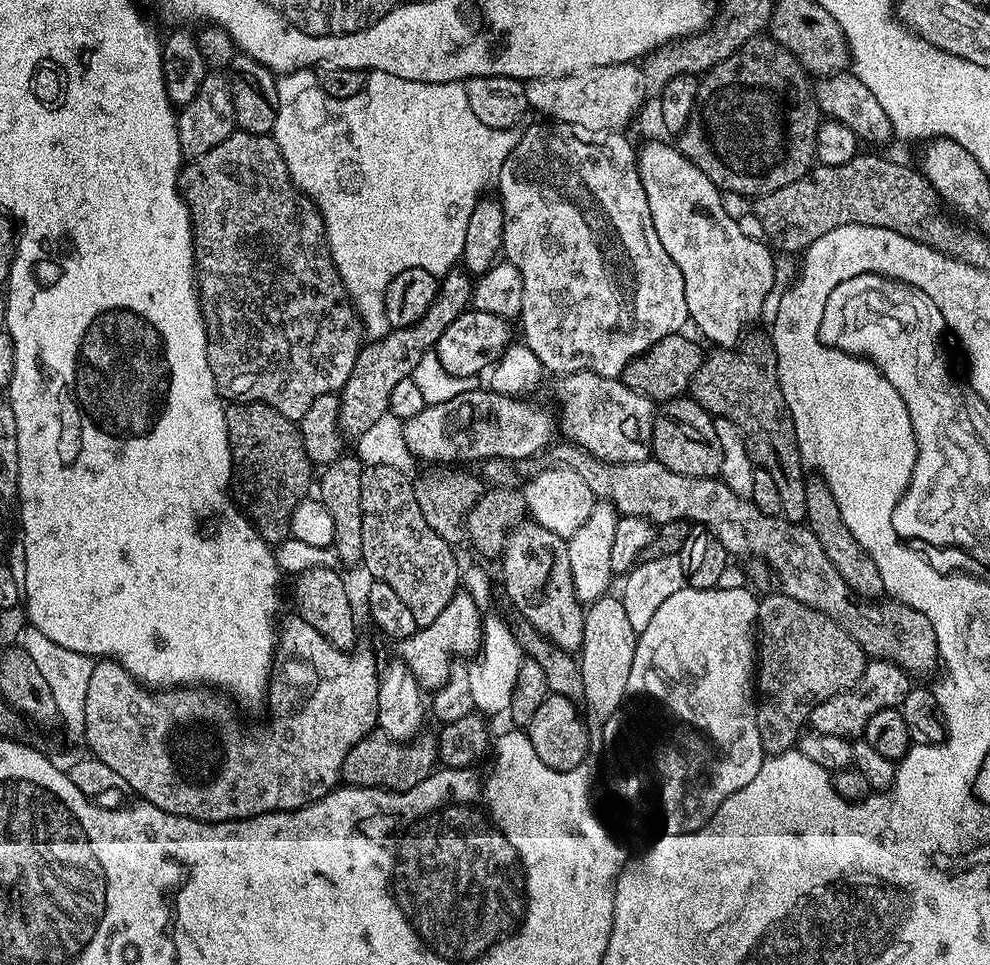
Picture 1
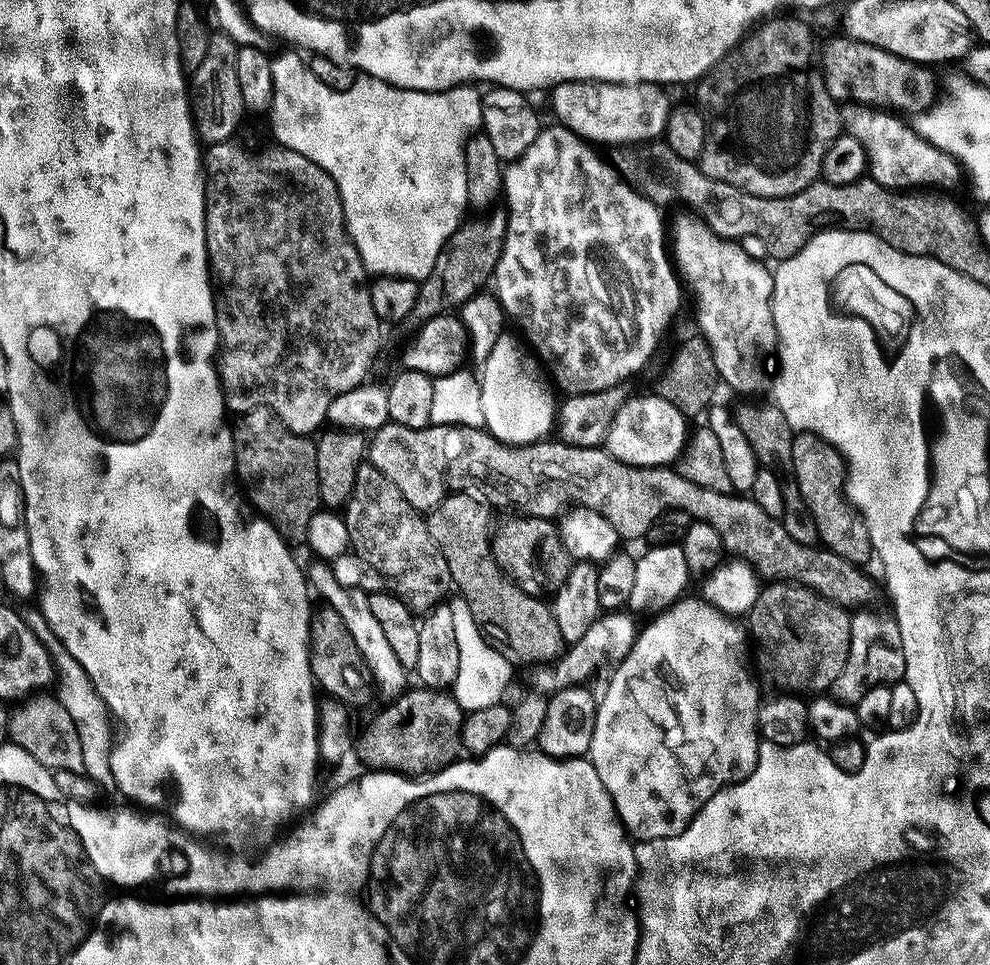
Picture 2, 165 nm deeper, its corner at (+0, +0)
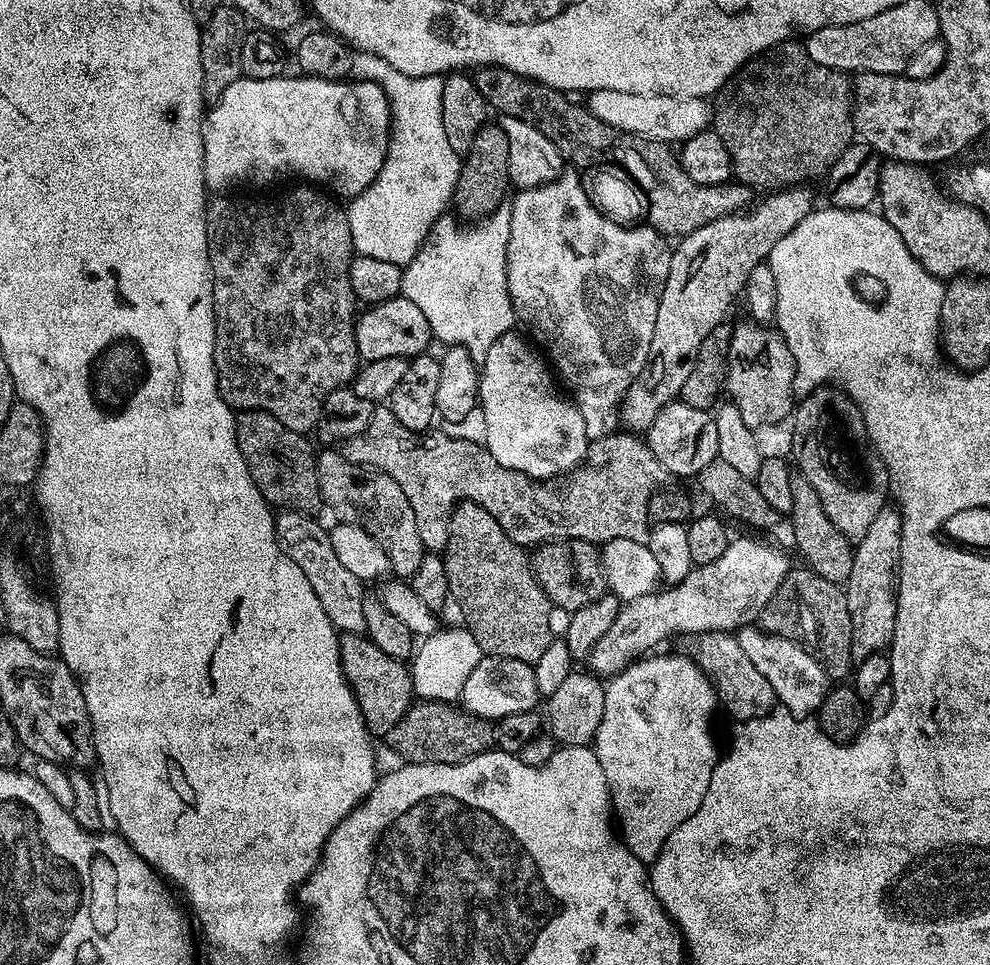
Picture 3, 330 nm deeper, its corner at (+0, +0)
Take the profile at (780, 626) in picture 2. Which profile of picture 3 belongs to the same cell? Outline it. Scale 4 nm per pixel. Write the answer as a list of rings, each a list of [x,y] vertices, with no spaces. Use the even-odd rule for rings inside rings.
[[[807,566],[793,567],[774,590],[770,602],[759,614],[758,624],[765,633],[795,640],[810,653],[813,661],[833,681],[840,682],[854,668],[852,623],[848,597],[841,585],[822,578]]]

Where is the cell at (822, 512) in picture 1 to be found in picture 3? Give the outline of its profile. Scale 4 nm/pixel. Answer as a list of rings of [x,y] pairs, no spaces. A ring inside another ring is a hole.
[[[839,386],[815,388],[795,405],[791,424],[793,432],[791,459],[799,475],[804,476],[806,482],[814,486],[818,498],[822,498],[822,510],[826,510],[826,518],[830,518],[830,522],[834,522],[834,526],[838,526],[838,530],[848,540],[853,542],[861,540],[866,530],[870,530],[874,518],[878,518],[878,514],[889,503],[890,474],[868,438],[864,419],[860,417],[860,407],[853,404],[848,399],[848,393]]]

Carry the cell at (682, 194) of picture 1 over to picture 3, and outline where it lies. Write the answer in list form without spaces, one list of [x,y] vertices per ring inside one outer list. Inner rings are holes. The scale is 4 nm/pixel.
[[[745,318],[740,325],[737,323],[733,327],[728,343],[726,392],[732,395],[729,396],[731,403],[738,406],[746,426],[761,430],[789,419],[794,408],[792,383],[795,373],[796,360],[775,327],[765,326],[751,318]]]

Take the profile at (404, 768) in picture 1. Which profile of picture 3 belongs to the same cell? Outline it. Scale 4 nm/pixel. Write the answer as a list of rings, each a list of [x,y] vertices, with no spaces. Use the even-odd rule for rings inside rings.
[[[421,699],[388,732],[386,740],[392,743],[401,761],[410,764],[463,764],[493,747],[493,727],[493,721],[465,712],[455,703]]]

